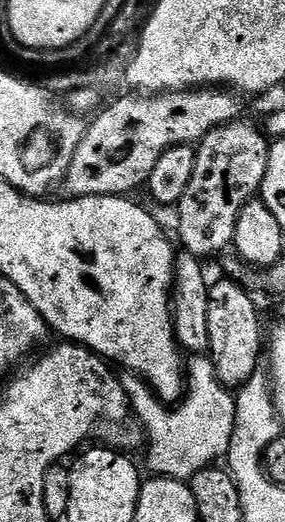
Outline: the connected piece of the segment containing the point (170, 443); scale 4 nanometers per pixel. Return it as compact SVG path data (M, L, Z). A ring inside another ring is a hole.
M198 354L189 359L186 391L181 402L171 410L162 404L141 377L125 373L121 381L130 400L131 411L138 417L147 435L145 452L151 475L173 480L193 479L200 468L209 467L215 461L215 456L221 457L230 448L234 424L230 421L228 400L225 400L228 394L222 388L209 357Z

